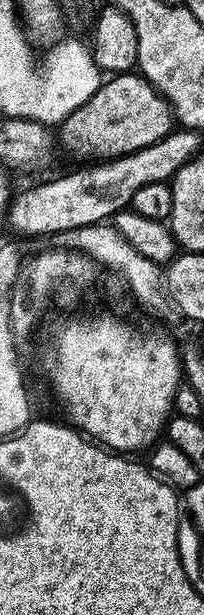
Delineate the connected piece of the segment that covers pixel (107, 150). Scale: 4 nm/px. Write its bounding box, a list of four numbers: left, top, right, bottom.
[59,73,174,158]

